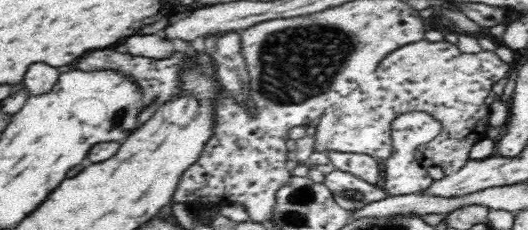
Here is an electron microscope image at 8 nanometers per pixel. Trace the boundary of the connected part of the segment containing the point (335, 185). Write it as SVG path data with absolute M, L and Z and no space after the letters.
M338 169L326 174L324 182L340 206L351 212L390 196L380 186L370 184L363 178Z

